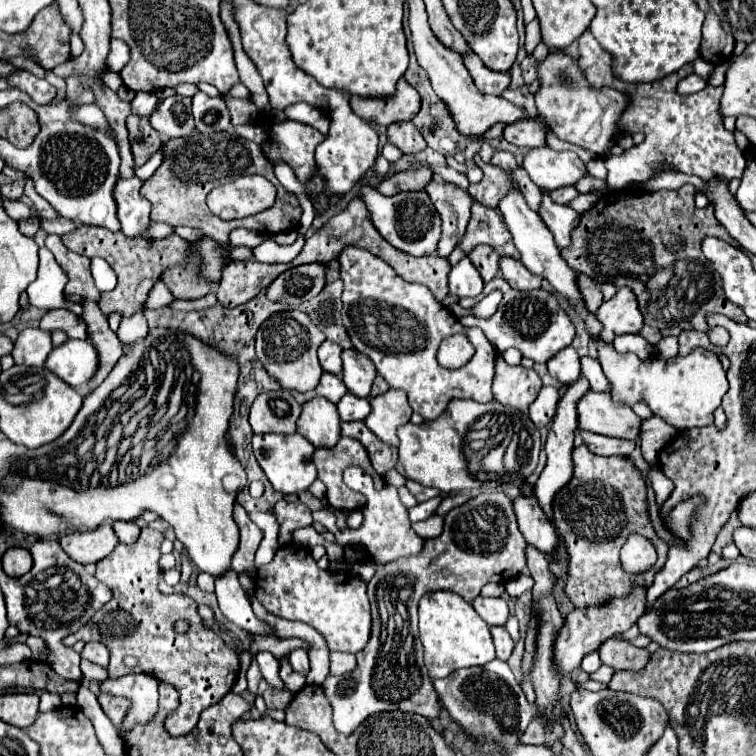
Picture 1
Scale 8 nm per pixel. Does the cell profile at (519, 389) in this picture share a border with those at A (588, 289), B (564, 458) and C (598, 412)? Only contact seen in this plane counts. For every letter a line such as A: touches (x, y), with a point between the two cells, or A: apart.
A: apart
B: apart
C: apart

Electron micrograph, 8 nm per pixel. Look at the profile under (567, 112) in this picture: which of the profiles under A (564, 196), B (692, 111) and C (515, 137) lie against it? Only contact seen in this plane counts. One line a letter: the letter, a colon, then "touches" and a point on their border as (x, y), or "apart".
A: apart
B: touches (602, 88)
C: touches (545, 120)

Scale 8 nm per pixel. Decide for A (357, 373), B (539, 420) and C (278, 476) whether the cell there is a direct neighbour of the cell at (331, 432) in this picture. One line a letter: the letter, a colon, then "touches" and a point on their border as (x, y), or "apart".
A: apart
B: apart
C: touches (307, 439)

